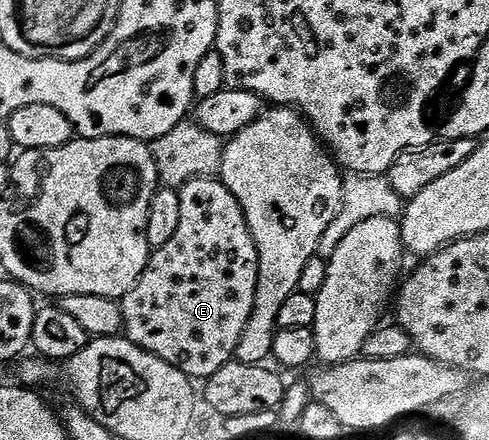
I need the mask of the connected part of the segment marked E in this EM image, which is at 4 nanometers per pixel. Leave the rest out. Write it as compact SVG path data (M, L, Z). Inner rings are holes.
M197 178L188 181L178 191L180 197L180 208L182 209L182 218L178 221L178 233L166 241L166 245L155 248L151 252L146 269L142 277L134 285L134 289L124 296L120 303L120 314L122 316L123 334L133 343L138 345L144 351L149 351L154 357L166 361L172 367L176 367L183 375L191 377L193 380L207 381L213 375L219 375L223 367L229 366L233 362L236 354L236 346L246 329L246 321L250 321L250 313L254 309L254 293L258 285L258 249L254 245L254 237L246 225L246 217L230 189L220 182L219 178Z

